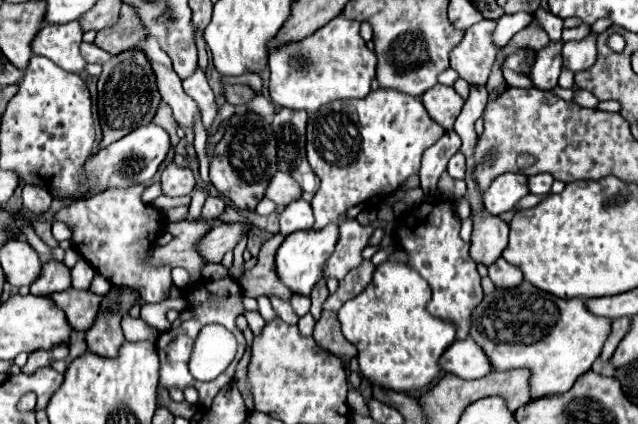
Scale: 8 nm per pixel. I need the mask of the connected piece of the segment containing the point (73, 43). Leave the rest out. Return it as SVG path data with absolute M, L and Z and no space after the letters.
M78 21L64 25L44 25L32 41L32 53L48 57L66 71L80 73L86 65L80 55L80 43L82 29Z

